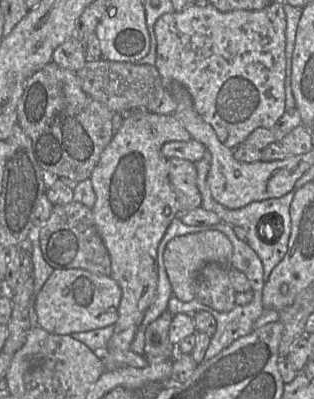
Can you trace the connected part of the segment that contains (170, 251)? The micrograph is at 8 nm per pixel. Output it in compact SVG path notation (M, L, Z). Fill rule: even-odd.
M217 230L189 233L171 239L164 251L164 267L173 294L182 302L190 302L195 298L195 278L203 266L211 262L230 266L232 255L231 241Z

